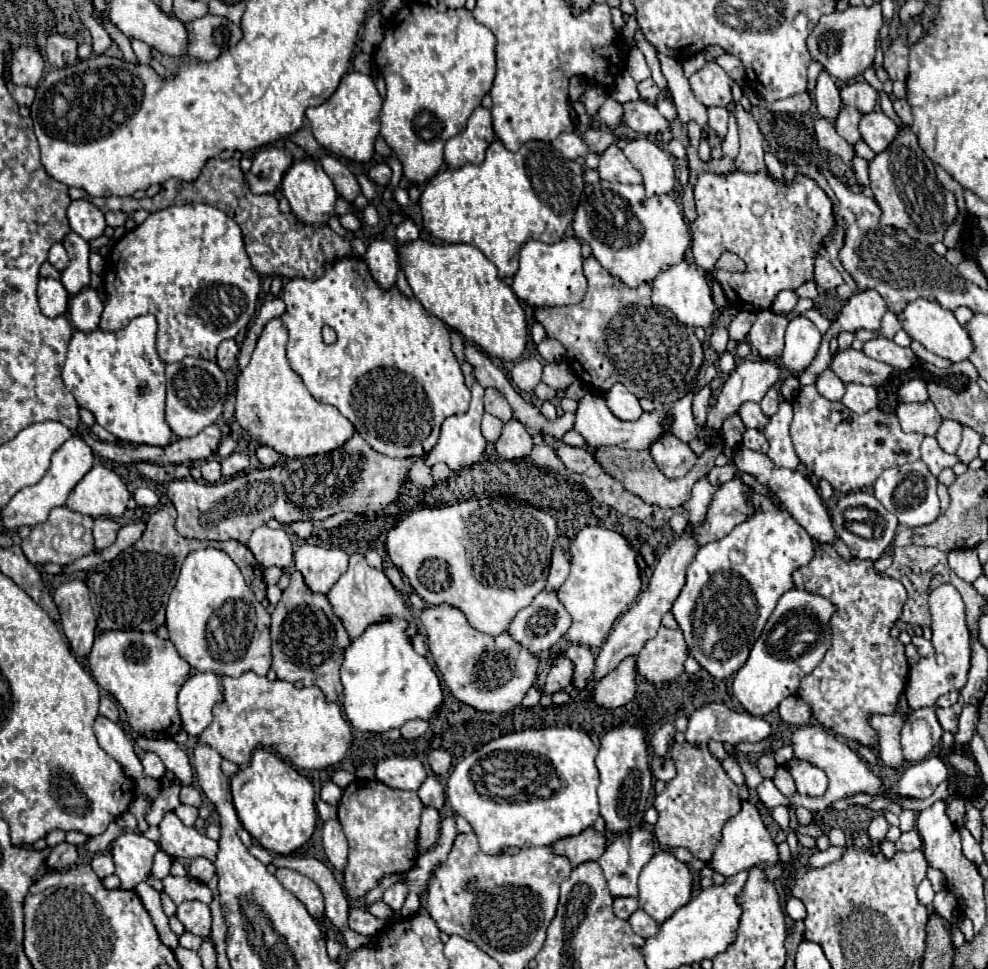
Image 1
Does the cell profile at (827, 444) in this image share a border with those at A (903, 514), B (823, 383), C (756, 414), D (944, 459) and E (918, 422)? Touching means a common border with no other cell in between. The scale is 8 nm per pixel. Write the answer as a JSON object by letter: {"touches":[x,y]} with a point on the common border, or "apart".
{"A":{"touches":[893,467]},"B":{"touches":[823,395]},"C":"apart","D":{"touches":[919,448]},"E":{"touches":[904,430]}}

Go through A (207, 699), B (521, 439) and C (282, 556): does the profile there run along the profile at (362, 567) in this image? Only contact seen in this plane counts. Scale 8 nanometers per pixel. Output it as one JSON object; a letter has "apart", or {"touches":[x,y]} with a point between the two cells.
{"A":"apart","B":"apart","C":"apart"}

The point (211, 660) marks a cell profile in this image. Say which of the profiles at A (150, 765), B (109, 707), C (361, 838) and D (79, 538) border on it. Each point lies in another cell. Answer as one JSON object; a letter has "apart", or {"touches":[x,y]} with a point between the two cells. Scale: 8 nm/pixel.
{"A":"apart","B":"apart","C":"apart","D":"apart"}

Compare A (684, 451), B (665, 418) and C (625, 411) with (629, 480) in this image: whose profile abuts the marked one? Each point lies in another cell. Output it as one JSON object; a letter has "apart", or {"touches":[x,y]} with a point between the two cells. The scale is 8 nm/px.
{"A":{"touches":[663,473]},"B":{"touches":[620,447]},"C":"apart"}

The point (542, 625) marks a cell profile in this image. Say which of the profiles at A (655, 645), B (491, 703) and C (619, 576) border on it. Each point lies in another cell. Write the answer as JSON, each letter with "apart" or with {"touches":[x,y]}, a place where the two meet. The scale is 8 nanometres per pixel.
{"A":"apart","B":{"touches":[520,644]},"C":{"touches":[566,611]}}

